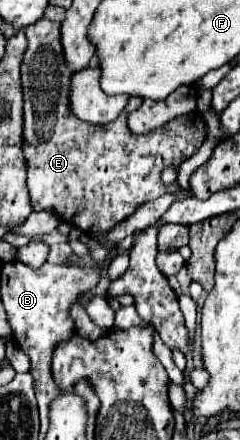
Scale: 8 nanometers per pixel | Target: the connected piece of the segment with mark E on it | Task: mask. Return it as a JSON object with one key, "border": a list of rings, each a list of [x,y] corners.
{"border":[[[46,17],[38,19],[36,23],[28,25],[24,29],[26,39],[28,39],[28,49],[22,61],[22,91],[24,91],[24,159],[28,165],[28,191],[32,199],[32,209],[34,211],[54,211],[62,221],[70,223],[72,227],[78,227],[86,235],[98,239],[102,245],[108,249],[112,247],[106,239],[106,235],[126,217],[130,217],[138,205],[158,199],[164,193],[172,193],[176,201],[192,197],[190,191],[182,191],[178,185],[166,187],[160,179],[160,173],[166,165],[178,167],[184,159],[194,155],[204,137],[204,121],[202,115],[186,115],[186,117],[176,117],[168,121],[166,125],[144,133],[136,135],[128,129],[126,117],[130,111],[140,107],[140,99],[130,99],[124,111],[118,115],[116,121],[108,125],[90,125],[90,123],[80,123],[70,111],[68,111],[68,83],[72,79],[72,73],[68,71],[68,65],[64,63],[64,53],[60,51],[60,23],[50,21]]]}

